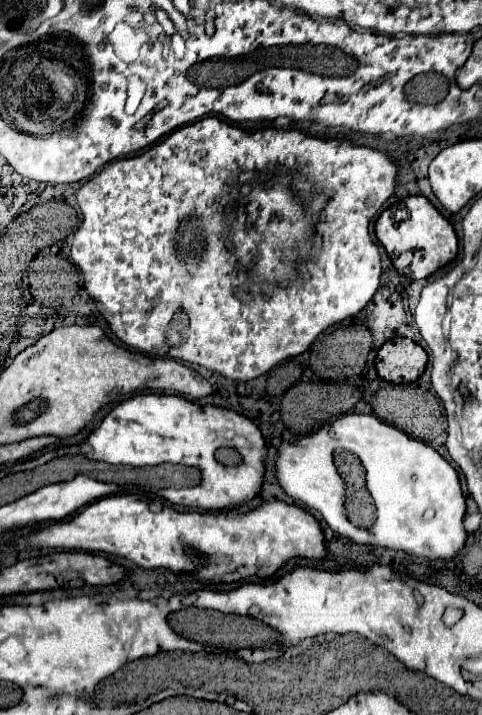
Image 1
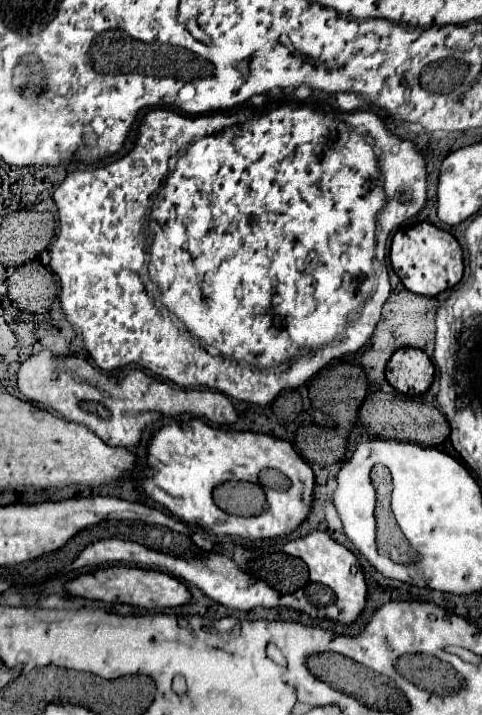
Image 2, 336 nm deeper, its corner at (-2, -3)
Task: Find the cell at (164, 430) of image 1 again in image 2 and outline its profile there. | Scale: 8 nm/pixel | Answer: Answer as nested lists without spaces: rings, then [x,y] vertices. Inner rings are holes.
[[[177,419],[153,435],[149,443],[149,467],[145,469],[141,485],[153,501],[167,507],[187,525],[197,525],[209,534],[263,541],[289,535],[309,517],[315,475],[289,441],[251,431],[215,429],[199,419]],[[263,469],[277,469],[291,479],[291,487],[287,491],[264,488],[269,503],[265,513],[253,519],[243,519],[227,515],[215,505],[213,489],[217,485],[225,481],[258,483],[259,471]]]

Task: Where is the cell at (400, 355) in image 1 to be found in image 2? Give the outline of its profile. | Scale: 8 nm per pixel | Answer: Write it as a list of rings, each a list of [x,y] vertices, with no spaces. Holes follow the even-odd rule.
[[[399,349],[387,363],[387,381],[397,391],[415,397],[423,395],[433,383],[435,367],[425,351],[421,349]]]

